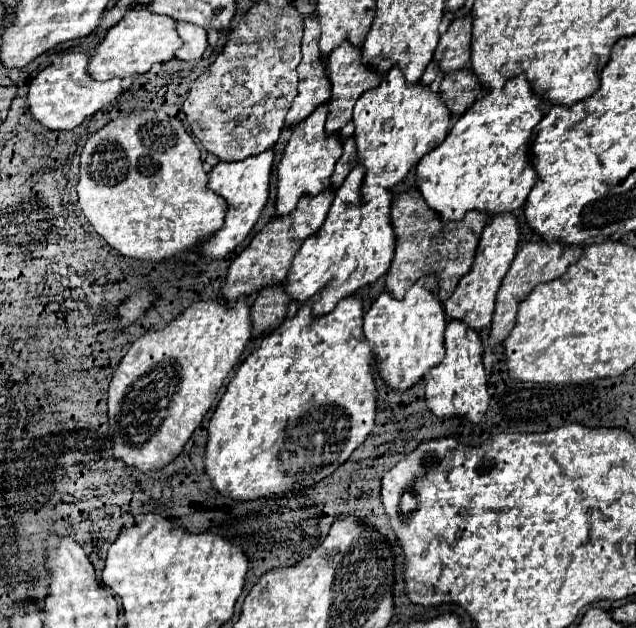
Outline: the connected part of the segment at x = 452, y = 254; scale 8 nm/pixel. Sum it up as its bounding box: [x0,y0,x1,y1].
[386,191,490,301]

